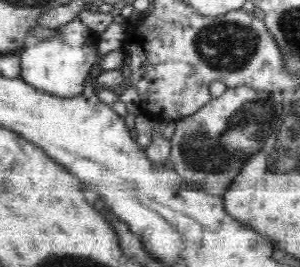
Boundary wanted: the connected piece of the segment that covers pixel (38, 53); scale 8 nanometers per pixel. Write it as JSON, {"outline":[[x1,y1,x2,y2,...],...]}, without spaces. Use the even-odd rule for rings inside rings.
{"outline":[[79,17,56,29,57,34,27,46,21,54,20,78,31,83,35,89,43,90,55,97,79,97,87,84,87,76,98,59,97,49,101,36,89,29]]}

